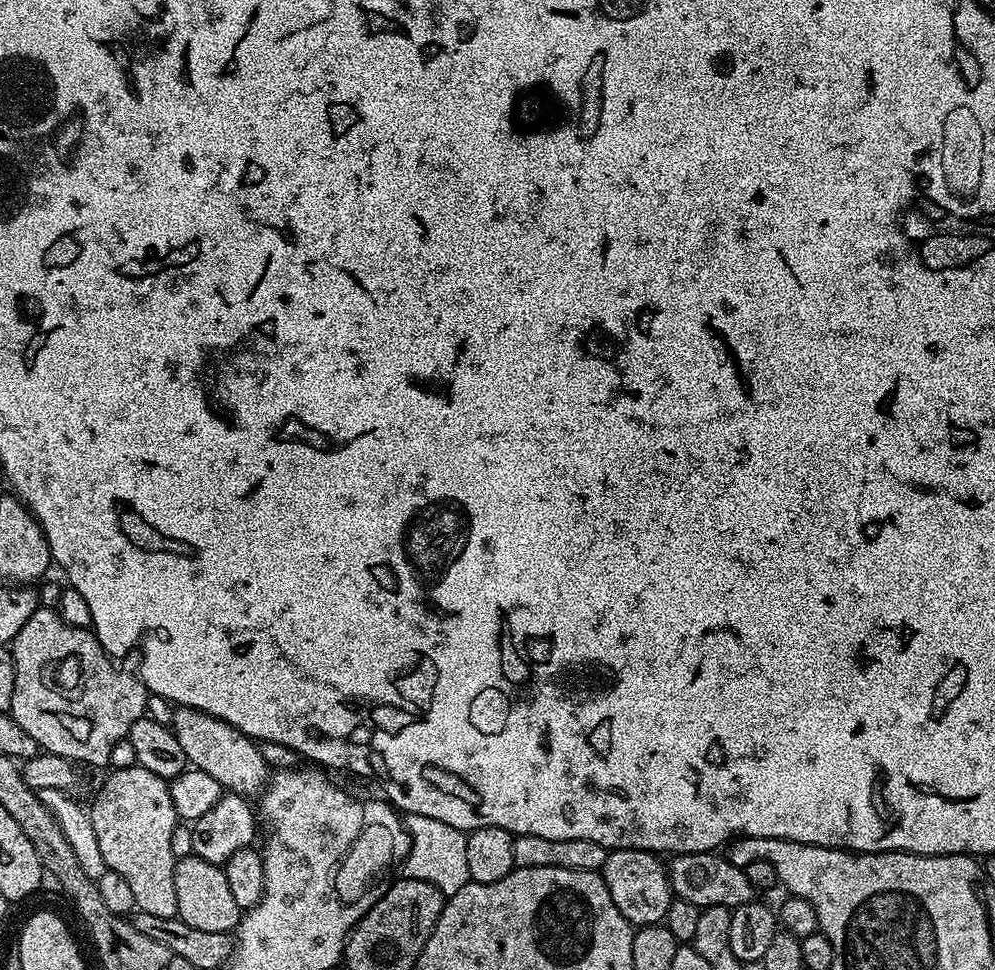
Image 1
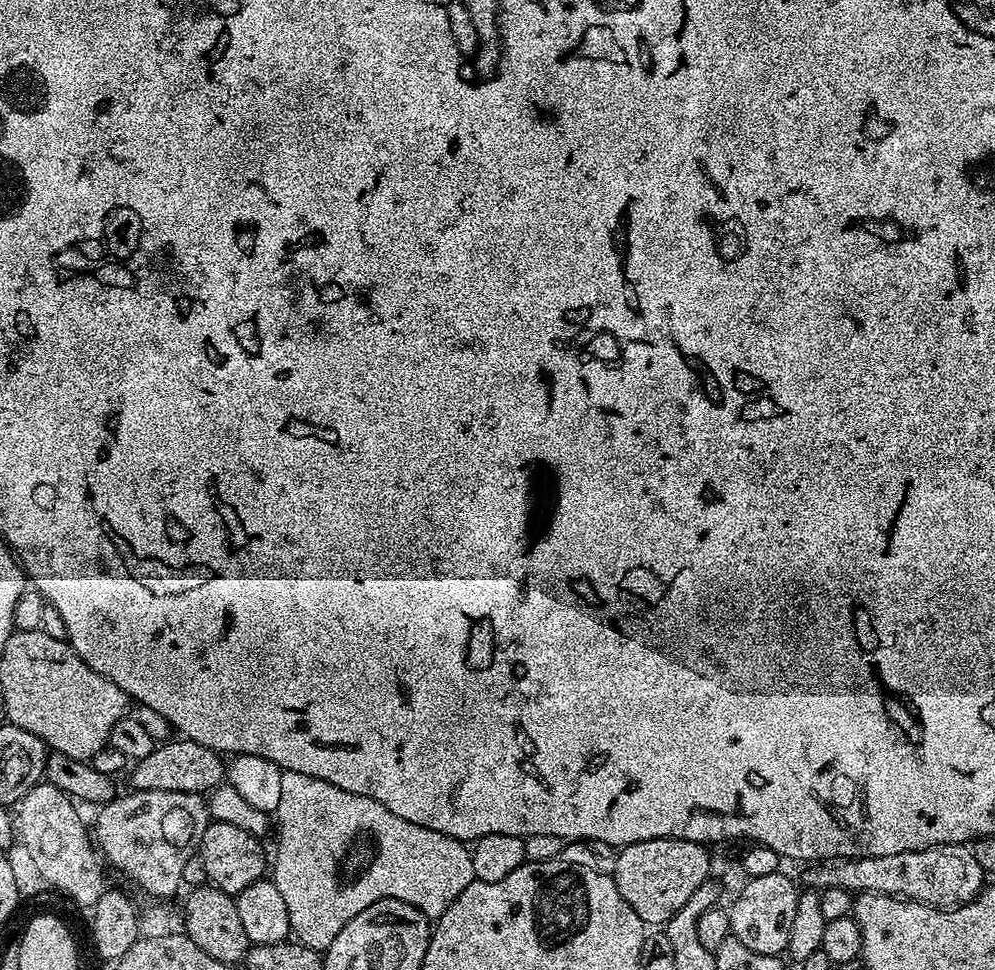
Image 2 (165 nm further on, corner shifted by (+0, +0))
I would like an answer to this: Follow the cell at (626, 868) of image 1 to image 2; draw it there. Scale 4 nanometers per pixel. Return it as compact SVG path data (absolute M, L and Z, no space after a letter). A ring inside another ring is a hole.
M670 838L625 844L616 854L614 879L622 898L630 902L634 914L638 914L643 924L663 926L686 906L686 902L690 902L690 894L709 879L712 860L708 852L705 845Z

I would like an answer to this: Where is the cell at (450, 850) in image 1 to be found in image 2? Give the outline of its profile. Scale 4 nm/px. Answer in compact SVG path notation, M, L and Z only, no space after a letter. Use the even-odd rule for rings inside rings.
M282 771L282 799L276 807L274 822L281 828L276 840L276 861L270 864L270 879L286 901L291 935L321 954L334 938L338 938L338 930L342 930L354 914L362 914L362 910L374 906L374 902L394 898L410 902L410 906L422 910L424 916L438 918L474 879L472 853L465 841L455 840L426 826L414 826L414 822L406 822L406 818L398 818L398 814L386 810L382 802L374 802L374 798L362 794L350 794L350 790L342 790L342 786L322 782L322 778L310 778L310 774ZM356 832L372 836L376 843L376 857L357 880L340 884L340 859L347 854Z

